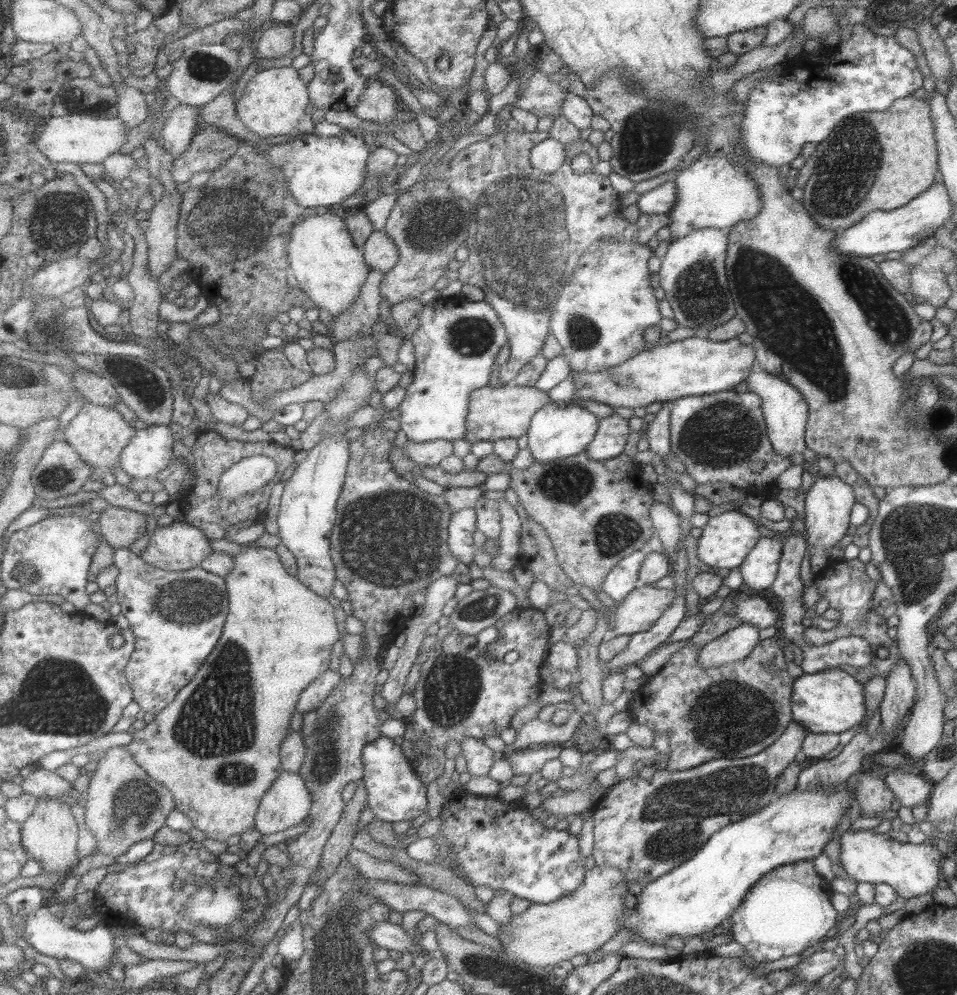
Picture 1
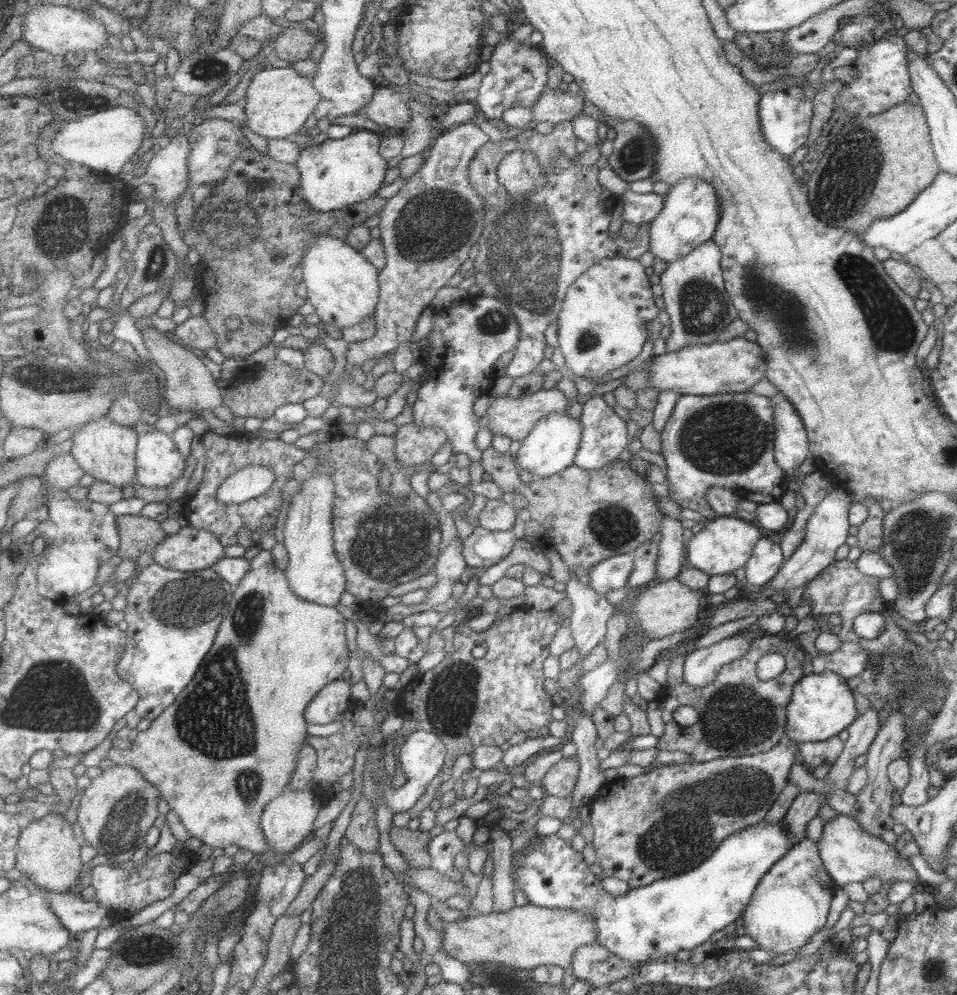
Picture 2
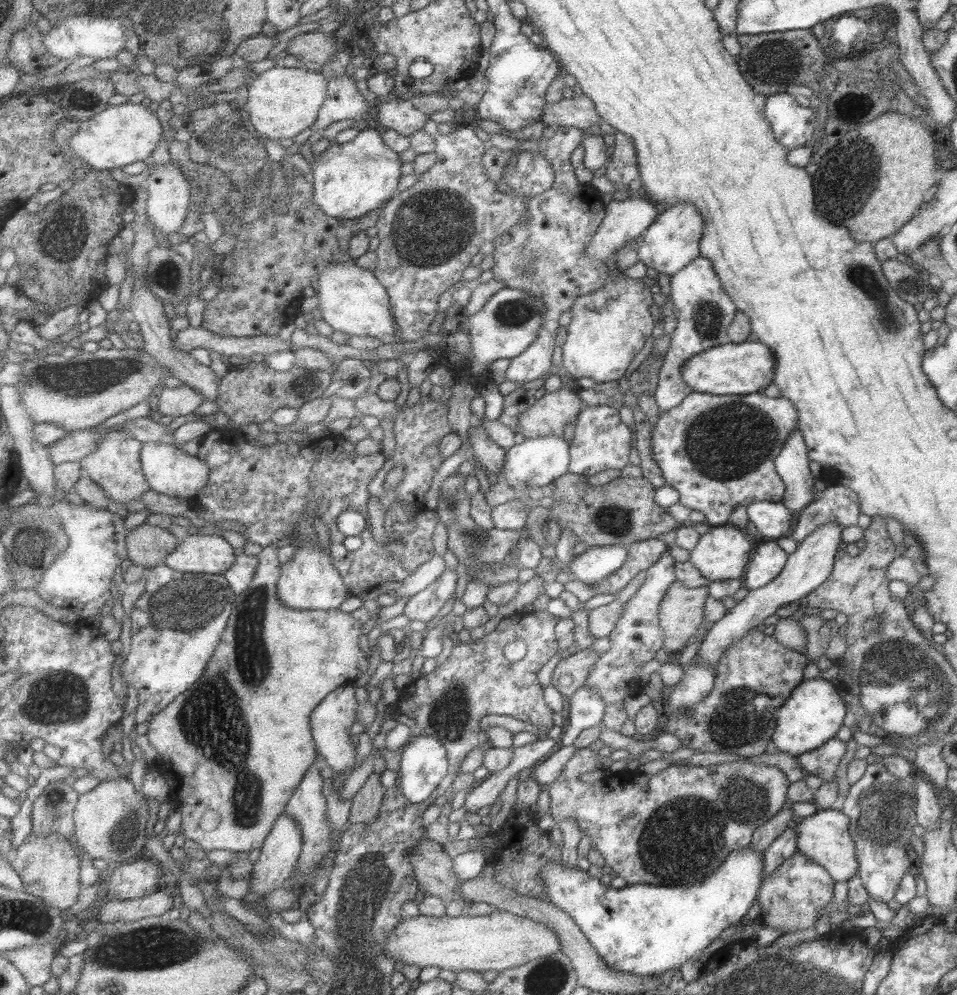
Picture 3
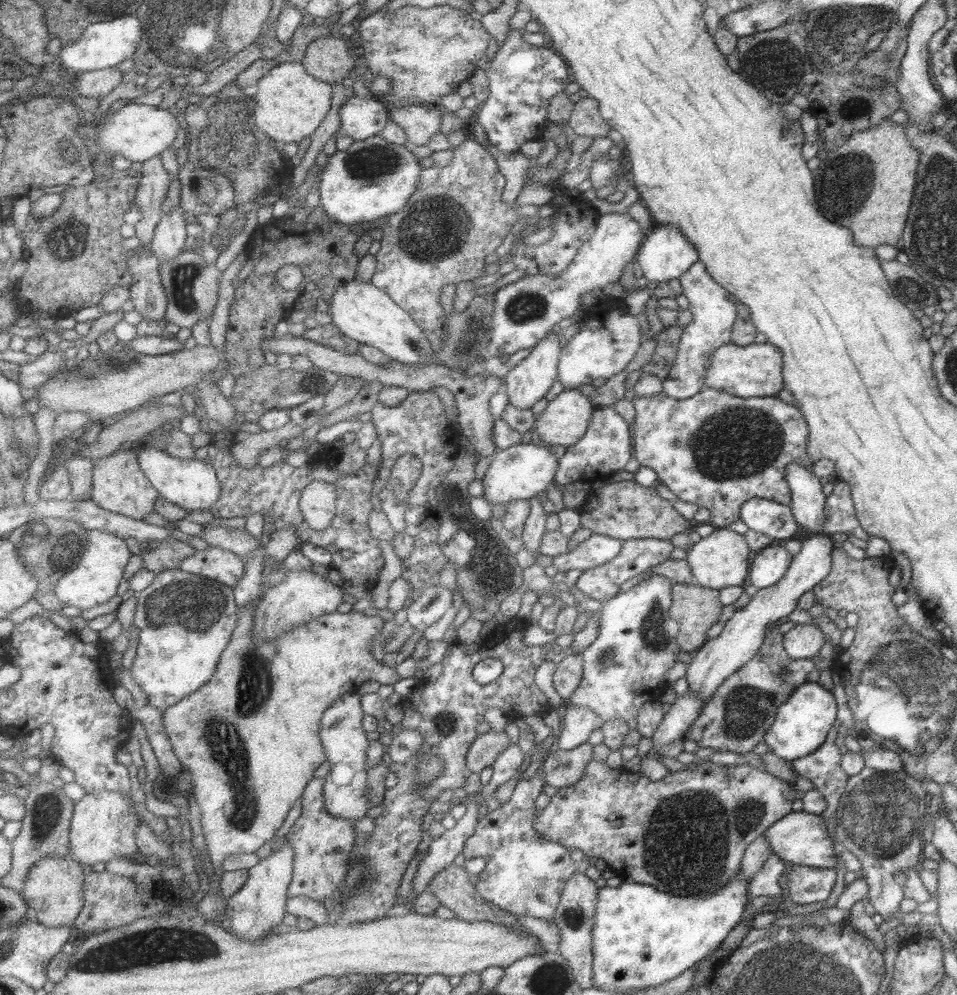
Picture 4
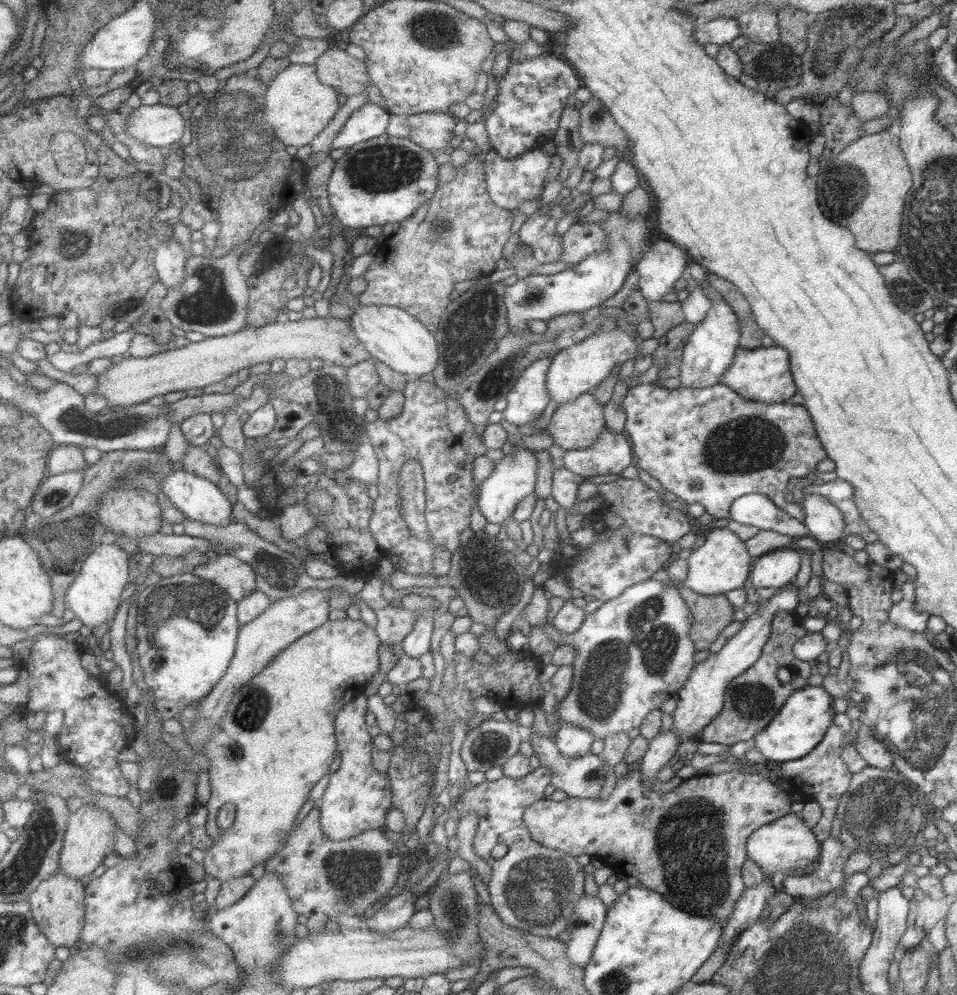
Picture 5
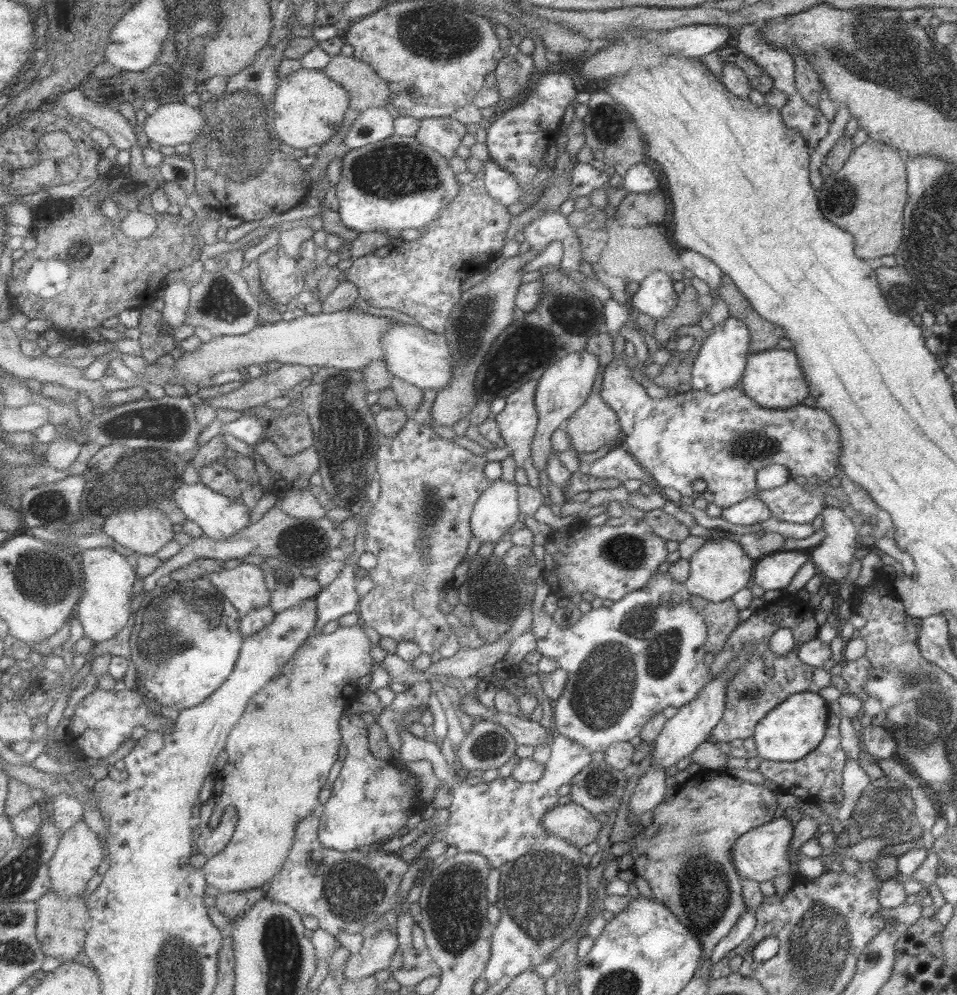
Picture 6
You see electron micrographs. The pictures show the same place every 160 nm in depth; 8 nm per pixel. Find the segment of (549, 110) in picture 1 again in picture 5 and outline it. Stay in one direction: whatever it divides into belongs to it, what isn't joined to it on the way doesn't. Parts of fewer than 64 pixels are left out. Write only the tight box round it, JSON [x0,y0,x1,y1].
[579,97,629,159]

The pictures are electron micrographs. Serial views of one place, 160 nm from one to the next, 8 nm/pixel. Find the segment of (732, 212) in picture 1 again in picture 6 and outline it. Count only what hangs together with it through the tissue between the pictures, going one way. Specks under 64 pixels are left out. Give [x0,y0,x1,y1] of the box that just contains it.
[628,272,678,321]

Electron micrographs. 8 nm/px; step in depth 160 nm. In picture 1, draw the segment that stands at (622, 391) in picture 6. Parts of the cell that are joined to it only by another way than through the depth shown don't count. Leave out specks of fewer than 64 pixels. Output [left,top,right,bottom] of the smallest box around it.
[670,390,792,497]

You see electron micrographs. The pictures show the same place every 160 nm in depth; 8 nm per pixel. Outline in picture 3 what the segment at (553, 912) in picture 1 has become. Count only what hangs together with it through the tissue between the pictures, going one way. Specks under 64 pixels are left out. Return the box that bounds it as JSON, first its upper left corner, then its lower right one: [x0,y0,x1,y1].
[386,911,562,973]

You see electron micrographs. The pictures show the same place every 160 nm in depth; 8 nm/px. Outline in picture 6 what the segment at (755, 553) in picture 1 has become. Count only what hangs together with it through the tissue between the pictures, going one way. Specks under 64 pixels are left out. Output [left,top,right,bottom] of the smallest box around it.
[753,550,809,590]

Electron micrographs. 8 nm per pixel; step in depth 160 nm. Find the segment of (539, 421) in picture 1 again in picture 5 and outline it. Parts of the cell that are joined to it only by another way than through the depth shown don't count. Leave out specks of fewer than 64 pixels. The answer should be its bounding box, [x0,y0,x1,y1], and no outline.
[478,449,539,527]

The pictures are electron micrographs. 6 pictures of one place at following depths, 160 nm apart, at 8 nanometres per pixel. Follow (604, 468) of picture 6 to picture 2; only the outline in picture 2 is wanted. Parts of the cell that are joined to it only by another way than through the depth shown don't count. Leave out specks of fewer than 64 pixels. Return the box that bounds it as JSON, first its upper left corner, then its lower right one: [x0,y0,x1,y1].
[573,395,629,470]

